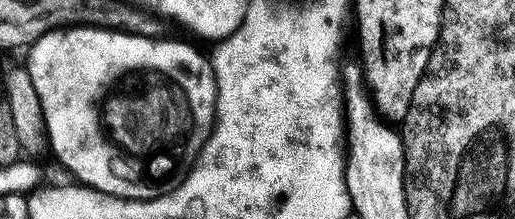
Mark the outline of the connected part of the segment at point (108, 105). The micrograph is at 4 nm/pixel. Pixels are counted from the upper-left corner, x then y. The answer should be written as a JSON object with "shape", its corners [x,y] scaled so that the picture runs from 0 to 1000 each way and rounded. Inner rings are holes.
{"shape":[[[132,128],[95,146],[56,205],[58,292],[54,324],[62,393],[70,393],[74,461],[82,489],[82,530],[89,557],[91,616],[97,626],[97,676],[113,703],[115,740],[138,785],[146,826],[165,854],[212,877],[217,895],[239,895],[245,913],[295,913],[303,895],[328,877],[359,808],[377,758],[384,689],[416,594],[416,489],[423,443],[423,397],[416,370],[416,301],[392,237],[383,237],[369,201],[353,183],[309,174],[289,183],[283,164],[250,164],[247,146],[212,146],[206,128]]]}

